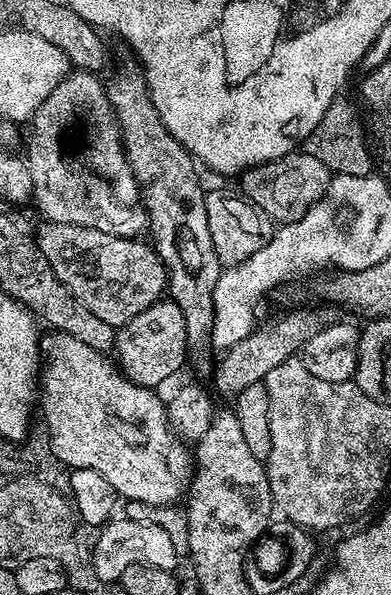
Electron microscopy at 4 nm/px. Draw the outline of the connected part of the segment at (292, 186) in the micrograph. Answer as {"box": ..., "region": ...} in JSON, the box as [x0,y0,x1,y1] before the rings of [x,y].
{"box":[238,151,330,223],"region":[[[293,151],[284,157],[245,169],[238,177],[239,192],[276,223],[287,223],[300,218],[323,197],[329,180],[330,170],[321,161],[314,159],[314,155],[303,151]]]}

